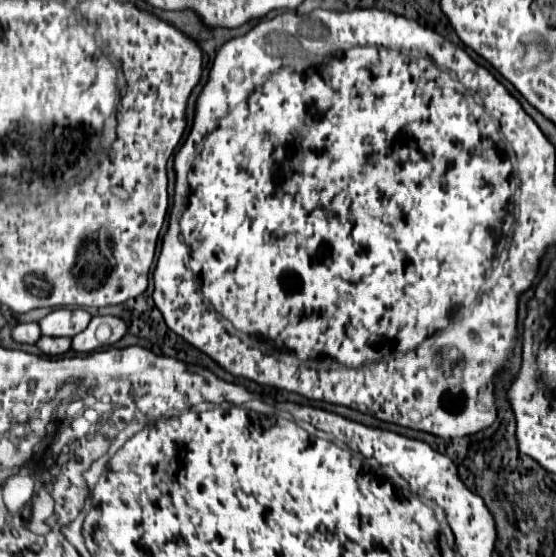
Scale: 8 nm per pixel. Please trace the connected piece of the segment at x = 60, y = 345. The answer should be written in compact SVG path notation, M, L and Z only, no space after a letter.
M41 337L37 341L37 347L45 353L45 355L63 355L71 349L71 339L69 337Z

